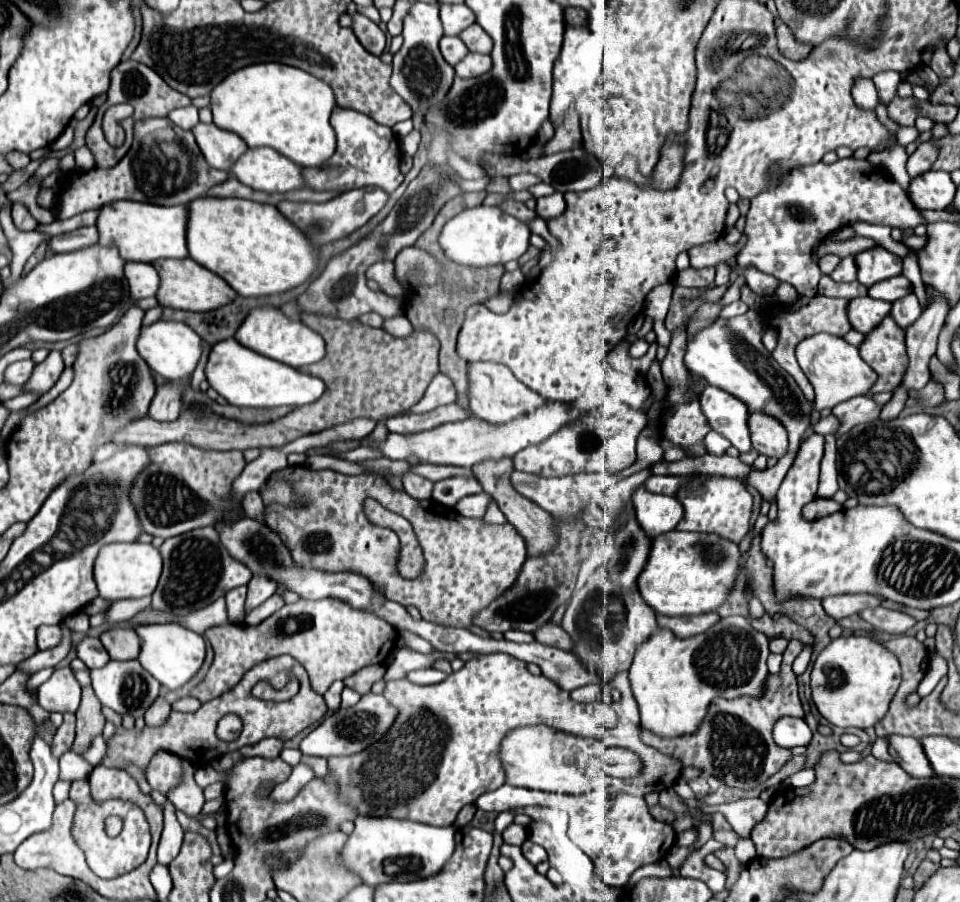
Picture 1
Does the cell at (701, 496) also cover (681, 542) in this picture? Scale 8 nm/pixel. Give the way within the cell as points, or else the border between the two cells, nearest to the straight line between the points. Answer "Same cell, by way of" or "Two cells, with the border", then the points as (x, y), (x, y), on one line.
Two cells, with the border (674, 530), (679, 532), (689, 531), (714, 534), (718, 535), (719, 538), (727, 539), (727, 542), (738, 544)

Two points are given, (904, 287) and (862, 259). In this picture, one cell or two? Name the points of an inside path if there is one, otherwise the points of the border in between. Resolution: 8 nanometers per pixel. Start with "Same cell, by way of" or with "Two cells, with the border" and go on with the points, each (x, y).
Two cells, with the border (868, 288), (870, 288), (872, 285), (874, 285), (874, 283), (877, 283), (878, 281), (883, 281), (884, 279), (891, 279), (893, 276), (902, 274)

